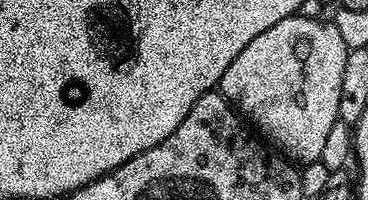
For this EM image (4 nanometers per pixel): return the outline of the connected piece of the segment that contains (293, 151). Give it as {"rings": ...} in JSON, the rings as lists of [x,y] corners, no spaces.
{"rings":[[[292,16],[281,20],[281,24],[273,24],[273,28],[261,32],[261,36],[254,38],[250,44],[245,44],[245,48],[241,48],[241,56],[237,56],[237,60],[233,60],[233,64],[229,64],[229,68],[225,68],[225,76],[221,76],[217,90],[256,131],[258,131],[257,129],[260,130],[258,133],[262,135],[268,143],[270,143],[269,141],[272,142],[272,144],[270,143],[272,147],[280,146],[280,148],[284,150],[280,151],[282,151],[288,159],[294,160],[299,164],[317,162],[321,156],[321,147],[325,145],[325,139],[329,136],[329,128],[333,128],[333,124],[339,121],[337,100],[341,96],[341,76],[345,76],[347,52],[348,48],[345,41],[342,40],[340,32],[331,20],[309,20],[308,18]]]}

